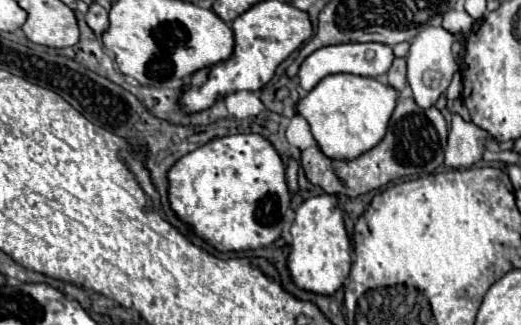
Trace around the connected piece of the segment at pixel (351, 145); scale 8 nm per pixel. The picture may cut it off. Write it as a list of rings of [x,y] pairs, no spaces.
[[[327,75],[313,87],[307,97],[303,97],[295,111],[309,123],[311,133],[319,149],[337,161],[353,161],[371,147],[375,147],[385,131],[389,117],[395,109],[397,91],[389,85],[383,85],[369,77],[359,75]]]

